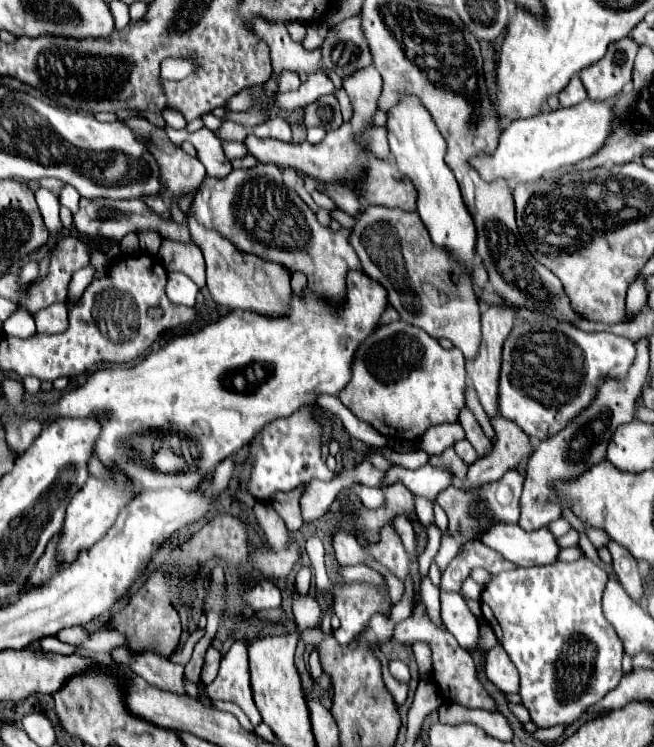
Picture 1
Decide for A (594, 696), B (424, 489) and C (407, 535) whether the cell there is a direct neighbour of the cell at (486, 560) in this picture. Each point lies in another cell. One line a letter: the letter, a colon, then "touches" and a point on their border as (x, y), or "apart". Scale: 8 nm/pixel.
A: touches (504, 571)
B: apart
C: apart

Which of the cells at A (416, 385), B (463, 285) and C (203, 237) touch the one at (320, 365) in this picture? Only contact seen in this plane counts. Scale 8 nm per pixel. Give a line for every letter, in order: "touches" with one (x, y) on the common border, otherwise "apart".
A: touches (353, 357)
B: touches (379, 284)
C: touches (264, 314)

